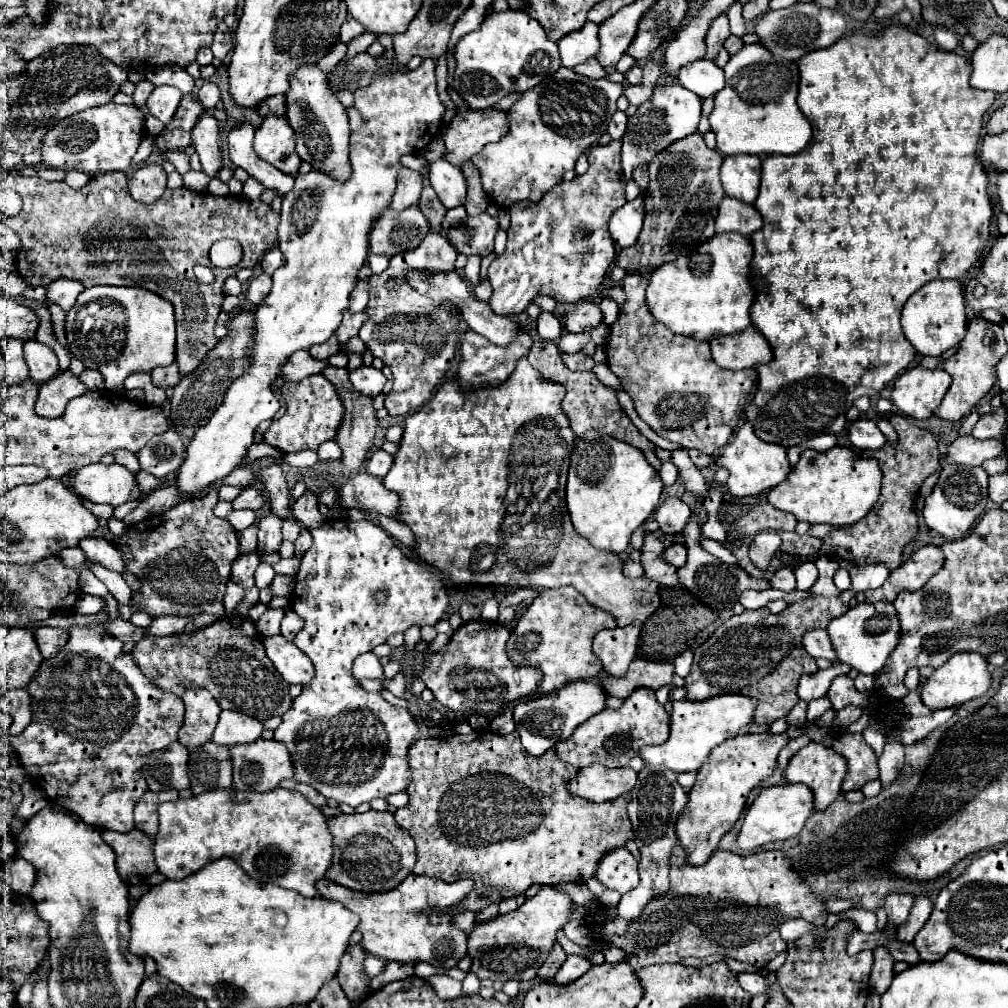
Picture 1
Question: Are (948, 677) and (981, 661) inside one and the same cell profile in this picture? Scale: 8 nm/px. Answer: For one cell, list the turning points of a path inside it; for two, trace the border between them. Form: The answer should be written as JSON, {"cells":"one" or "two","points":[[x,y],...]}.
{"cells":"one","points":[[964,672]]}

